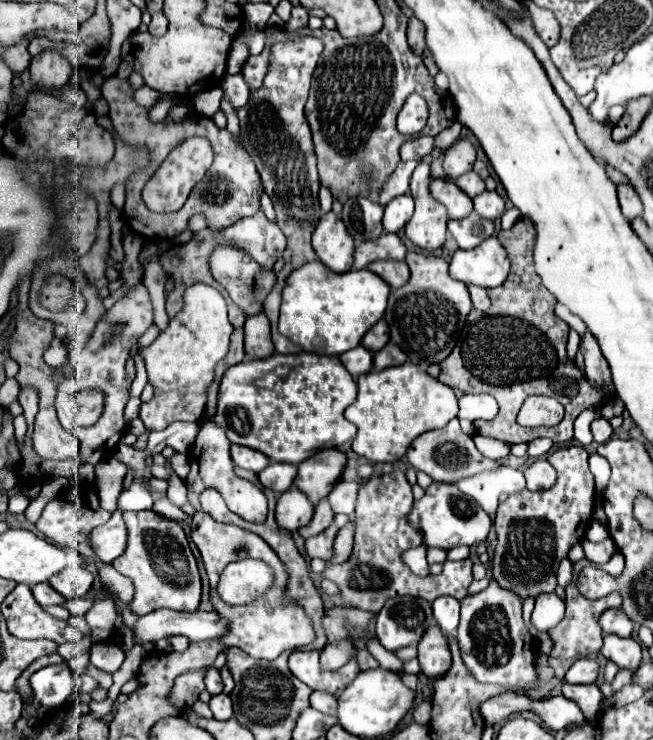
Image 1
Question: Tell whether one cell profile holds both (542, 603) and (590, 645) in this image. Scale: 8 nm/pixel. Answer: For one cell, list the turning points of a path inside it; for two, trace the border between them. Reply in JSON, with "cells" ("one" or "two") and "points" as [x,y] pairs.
{"cells":"two","points":[[547,632],[553,626],[558,625],[558,623],[560,623],[560,621],[564,618],[565,600]]}

